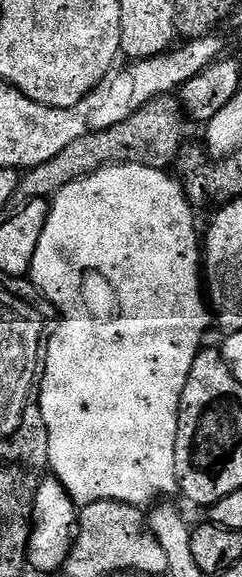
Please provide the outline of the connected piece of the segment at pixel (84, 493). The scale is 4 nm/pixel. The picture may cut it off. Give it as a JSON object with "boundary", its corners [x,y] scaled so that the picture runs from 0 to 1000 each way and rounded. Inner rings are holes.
{"boundary":[[[438,286],[397,300],[285,317],[211,348],[186,400],[169,400],[153,435],[128,451],[120,487],[244,534],[260,548],[227,579],[215,584],[207,579],[190,593],[186,617],[169,626],[169,666],[153,674],[153,700],[202,747],[202,813],[223,832],[260,839],[326,879],[405,868],[496,868],[521,875],[607,879],[661,865],[702,863],[690,860],[740,846],[740,834],[723,828],[740,700],[781,643],[826,605],[843,603],[839,582],[855,577],[855,562],[876,562],[880,549],[831,492],[831,404],[806,399],[798,355],[752,319],[707,303],[702,298],[595,286]]]}

